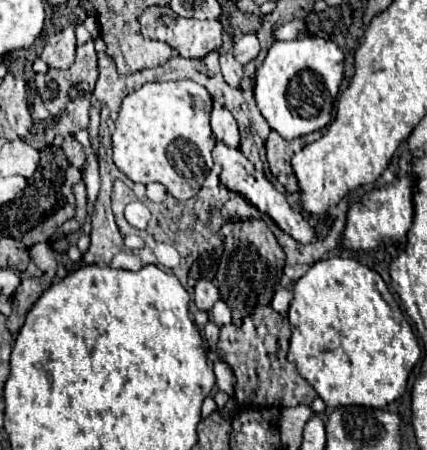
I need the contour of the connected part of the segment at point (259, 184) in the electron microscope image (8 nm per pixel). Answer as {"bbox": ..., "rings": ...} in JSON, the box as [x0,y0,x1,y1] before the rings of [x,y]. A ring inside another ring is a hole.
{"bbox":[212,143,314,243],"rings":[[[218,143],[216,149],[212,151],[212,157],[220,157],[220,165],[222,165],[220,183],[222,183],[224,187],[228,187],[230,191],[242,195],[250,205],[254,205],[258,211],[266,213],[284,233],[288,233],[290,237],[294,237],[298,243],[310,243],[310,241],[314,239],[314,229],[312,229],[310,223],[302,217],[302,213],[294,211],[294,209],[288,205],[284,193],[282,193],[276,185],[272,185],[268,179],[264,179],[264,177],[260,177],[260,175],[256,173],[254,165],[244,157],[244,153],[242,153],[240,149],[232,149],[232,147],[226,147],[224,143]]]}

